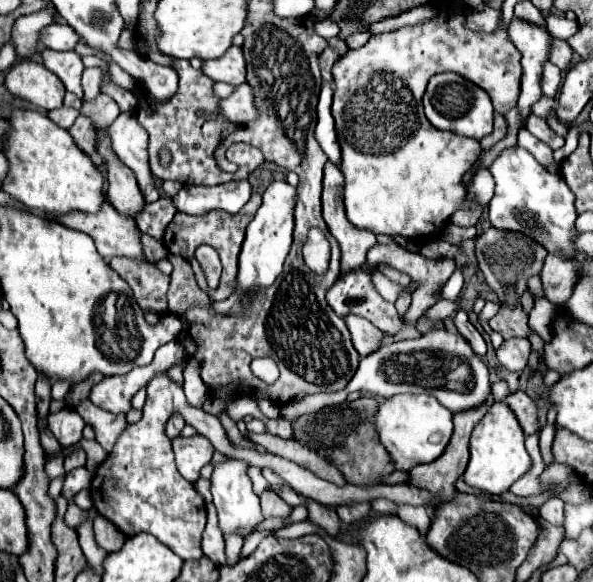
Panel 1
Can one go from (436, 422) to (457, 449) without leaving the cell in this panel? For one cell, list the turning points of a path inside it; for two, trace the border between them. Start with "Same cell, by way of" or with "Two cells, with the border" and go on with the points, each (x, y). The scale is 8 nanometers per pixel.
Two cells, with the border (419, 465), (435, 461), (447, 448), (454, 431), (452, 412)

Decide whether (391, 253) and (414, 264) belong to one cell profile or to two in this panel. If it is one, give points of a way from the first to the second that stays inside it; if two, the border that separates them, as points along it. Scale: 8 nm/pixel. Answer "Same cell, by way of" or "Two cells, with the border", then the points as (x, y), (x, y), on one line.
Same cell, by way of (415, 262)

